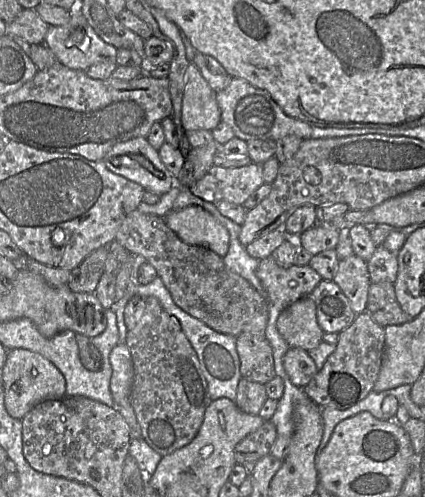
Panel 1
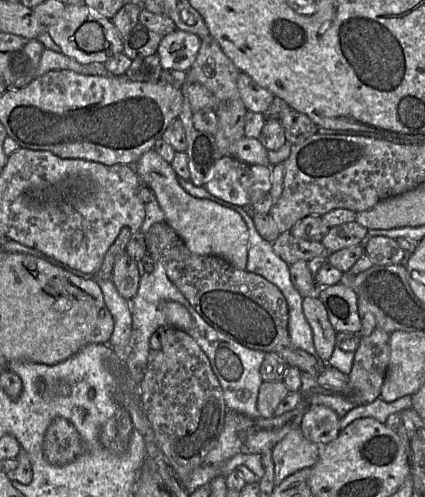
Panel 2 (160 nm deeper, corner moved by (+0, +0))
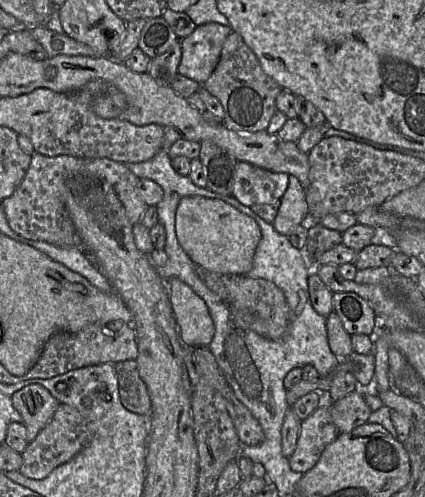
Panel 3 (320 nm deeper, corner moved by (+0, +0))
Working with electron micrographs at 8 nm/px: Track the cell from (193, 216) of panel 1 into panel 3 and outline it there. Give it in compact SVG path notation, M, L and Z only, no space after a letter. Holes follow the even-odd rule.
M202 196L181 198L176 210L175 232L180 246L197 266L228 275L246 275L252 269L254 254L262 238L258 224L251 217L222 200Z

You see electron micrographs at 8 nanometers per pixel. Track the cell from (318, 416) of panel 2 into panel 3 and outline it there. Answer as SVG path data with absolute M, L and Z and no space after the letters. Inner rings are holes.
M358 392L331 402L330 411L340 434L351 432L354 428L368 422L368 418L373 412L366 404L364 395Z

